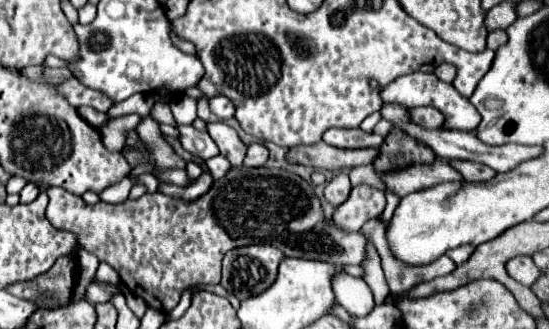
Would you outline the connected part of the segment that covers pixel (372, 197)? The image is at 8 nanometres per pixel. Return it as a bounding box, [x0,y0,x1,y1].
[333,185,385,231]

